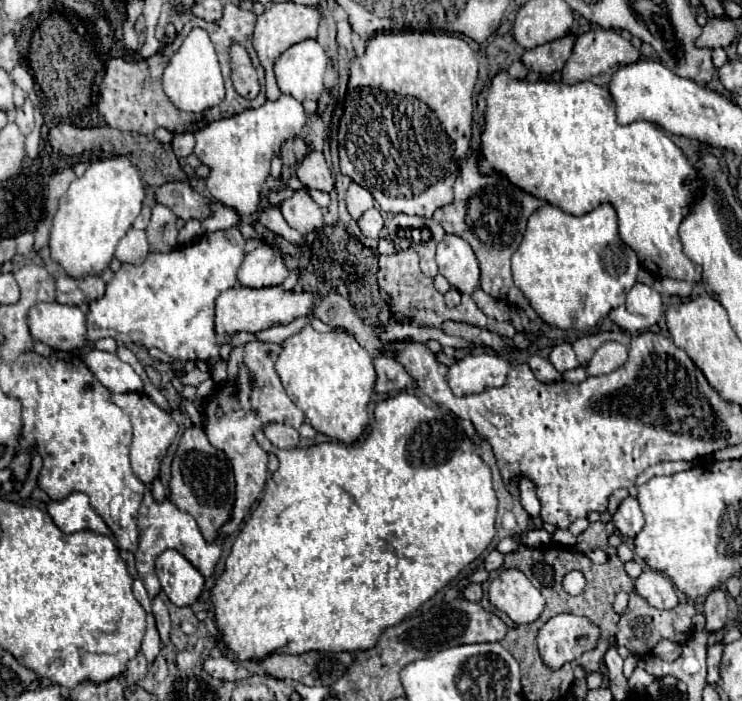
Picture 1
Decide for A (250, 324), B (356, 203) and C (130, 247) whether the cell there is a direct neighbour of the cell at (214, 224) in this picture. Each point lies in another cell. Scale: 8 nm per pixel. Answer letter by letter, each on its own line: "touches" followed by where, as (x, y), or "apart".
A: apart
B: apart
C: apart

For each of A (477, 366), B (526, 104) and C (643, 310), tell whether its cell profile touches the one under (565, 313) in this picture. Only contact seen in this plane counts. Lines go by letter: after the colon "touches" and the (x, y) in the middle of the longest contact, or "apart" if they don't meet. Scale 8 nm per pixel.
A: apart
B: touches (592, 210)
C: touches (623, 300)

